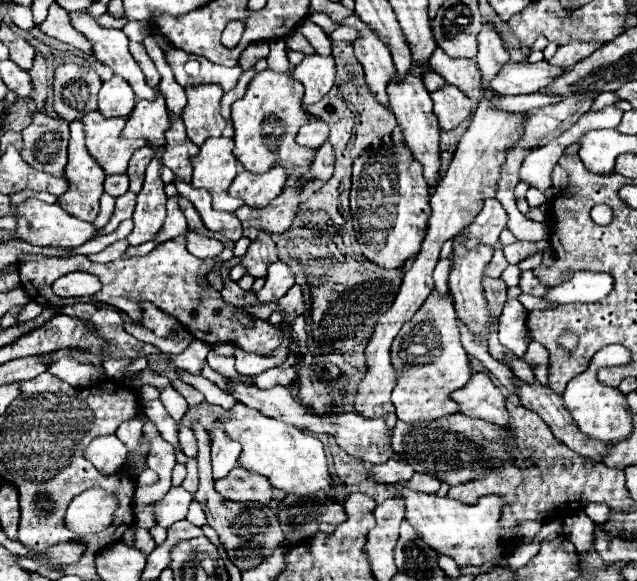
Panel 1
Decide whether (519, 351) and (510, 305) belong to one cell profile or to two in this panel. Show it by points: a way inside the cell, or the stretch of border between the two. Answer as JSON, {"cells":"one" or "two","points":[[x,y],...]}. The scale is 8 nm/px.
{"cells":"one","points":[[511,328]]}

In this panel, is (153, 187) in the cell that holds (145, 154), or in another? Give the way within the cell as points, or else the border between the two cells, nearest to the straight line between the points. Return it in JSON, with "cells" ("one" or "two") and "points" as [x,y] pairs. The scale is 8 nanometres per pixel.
{"cells":"two","points":[[137,195],[142,190],[146,169],[149,167],[149,164],[153,161],[153,158],[157,154]]}

